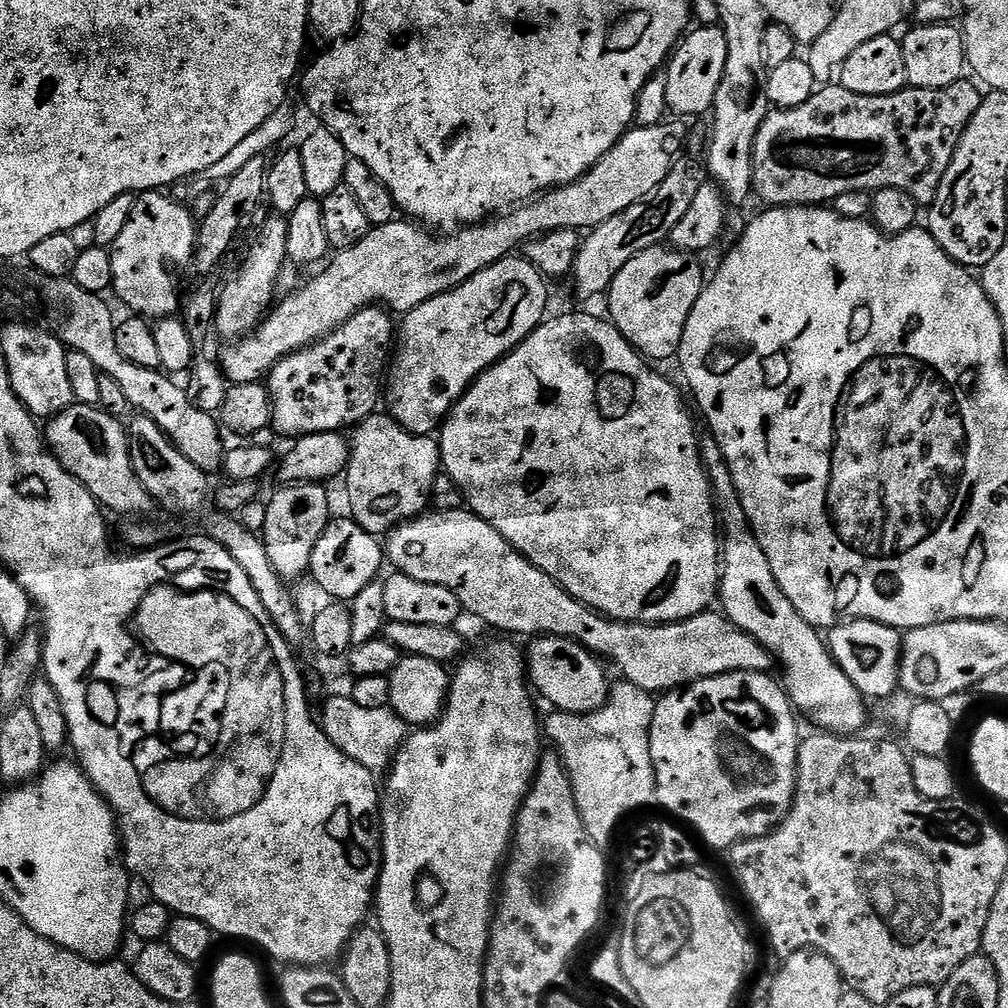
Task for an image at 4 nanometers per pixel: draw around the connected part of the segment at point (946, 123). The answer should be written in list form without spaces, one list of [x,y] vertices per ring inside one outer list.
[[[968,78],[941,88],[909,86],[885,96],[854,94],[839,86],[824,86],[802,106],[769,111],[754,138],[752,190],[755,199],[765,200],[765,205],[773,208],[828,206],[836,201],[838,194],[893,188],[906,190],[917,205],[931,206],[954,158],[954,150],[958,150],[962,134],[974,110],[978,110],[982,99],[979,90]]]

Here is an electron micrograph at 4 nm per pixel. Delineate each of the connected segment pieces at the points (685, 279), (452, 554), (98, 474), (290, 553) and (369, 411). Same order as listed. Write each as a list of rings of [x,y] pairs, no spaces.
[[[657,246],[650,250],[642,250],[614,278],[612,285],[608,287],[606,301],[608,300],[608,312],[612,325],[630,342],[632,347],[649,362],[656,360],[668,360],[677,355],[682,346],[682,334],[686,334],[686,322],[690,318],[690,310],[694,310],[694,302],[702,294],[706,283],[706,272],[699,264],[697,257],[691,252],[679,252],[671,246]]]
[[[429,510],[423,516],[418,516],[414,520],[407,520],[405,524],[400,524],[393,528],[386,536],[386,560],[395,571],[406,574],[410,578],[414,578],[418,582],[426,582],[434,586],[446,586],[446,590],[454,590],[454,594],[458,594],[460,599],[460,607],[465,613],[468,612],[472,616],[477,616],[484,624],[489,624],[492,628],[497,628],[497,633],[507,634],[512,638],[520,638],[516,636],[528,636],[527,638],[535,638],[538,636],[561,636],[567,640],[573,640],[575,644],[581,644],[588,652],[597,658],[603,658],[605,661],[613,660],[616,668],[621,672],[623,679],[629,684],[638,686],[642,690],[653,694],[663,694],[672,691],[673,688],[683,688],[693,684],[695,680],[705,680],[711,676],[721,676],[727,672],[766,672],[771,673],[774,668],[774,657],[761,646],[753,636],[746,634],[741,628],[735,628],[728,617],[716,610],[700,612],[694,618],[686,618],[679,620],[673,624],[625,624],[622,620],[609,620],[607,616],[596,612],[590,606],[586,606],[582,602],[578,602],[566,590],[562,590],[562,586],[558,582],[554,582],[554,578],[550,578],[550,574],[546,574],[542,570],[538,570],[538,566],[534,566],[526,559],[521,552],[510,542],[506,542],[506,538],[502,538],[502,534],[498,534],[498,530],[494,530],[494,526],[490,526],[490,522],[486,522],[482,517],[476,515],[471,510],[461,510],[458,512],[438,512]]]
[[[72,403],[57,416],[51,417],[43,429],[42,435],[48,445],[48,451],[56,460],[100,504],[101,509],[109,513],[121,512],[124,518],[140,518],[154,507],[152,495],[138,482],[134,466],[128,453],[128,430],[117,417],[99,406],[86,406]]]
[[[285,484],[277,489],[267,501],[262,539],[274,570],[284,581],[295,582],[311,569],[314,546],[318,546],[318,538],[330,523],[328,492],[324,484]]]
[[[383,307],[364,308],[328,336],[282,358],[282,362],[272,367],[266,377],[266,387],[272,399],[271,427],[277,428],[284,436],[299,438],[306,434],[348,430],[362,423],[367,416],[373,415],[382,404],[382,381],[394,348],[394,324],[392,328],[391,318],[393,319]]]

